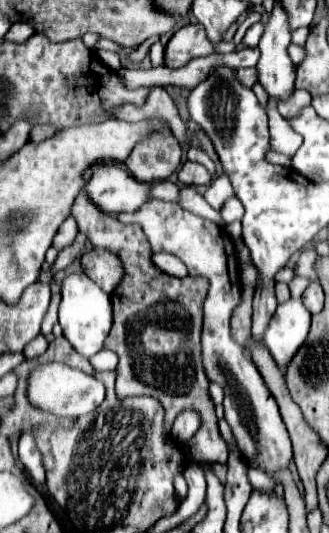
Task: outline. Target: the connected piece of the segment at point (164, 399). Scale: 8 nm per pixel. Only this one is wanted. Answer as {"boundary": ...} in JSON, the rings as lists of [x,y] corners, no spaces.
{"boundary":[[[84,192],[76,198],[72,216],[78,230],[84,232],[94,246],[116,252],[126,268],[122,282],[112,292],[114,324],[102,346],[118,354],[118,374],[124,380],[132,380],[132,386],[144,388],[144,394],[152,394],[160,404],[164,404],[164,426],[168,426],[168,432],[176,414],[182,410],[196,410],[200,414],[200,428],[186,442],[190,460],[226,462],[228,446],[224,444],[216,422],[212,422],[216,414],[200,354],[200,322],[208,280],[192,276],[176,278],[156,268],[152,262],[152,246],[148,246],[148,238],[140,226],[122,224],[118,218],[100,212],[86,200]]]}

